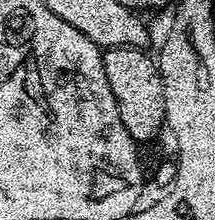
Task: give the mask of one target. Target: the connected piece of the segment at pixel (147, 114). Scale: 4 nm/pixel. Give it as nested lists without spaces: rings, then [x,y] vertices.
[[[114,47],[103,50],[106,79],[110,83],[110,91],[114,91],[114,99],[118,103],[118,115],[122,115],[122,123],[126,131],[137,143],[152,141],[165,128],[166,99],[162,91],[162,75],[160,66],[147,56],[145,50],[134,47]]]

